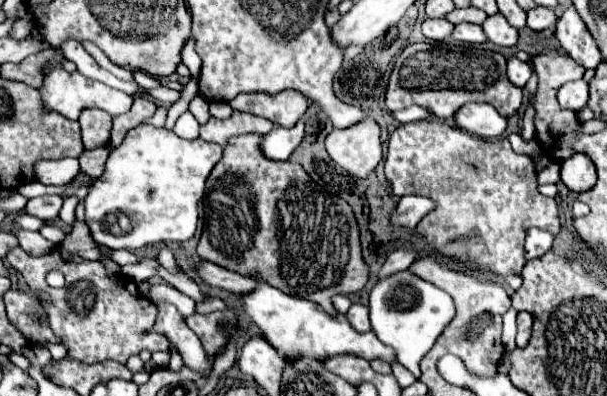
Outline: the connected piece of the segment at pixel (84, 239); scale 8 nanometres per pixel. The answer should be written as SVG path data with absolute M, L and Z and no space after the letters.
M75 219L73 231L67 235L67 239L61 243L61 247L67 247L67 249L75 251L77 255L83 255L83 257L95 259L95 261L103 261L105 257L109 257L107 253L103 253L99 249L99 245L93 241L93 237L89 233L89 227L79 219Z

